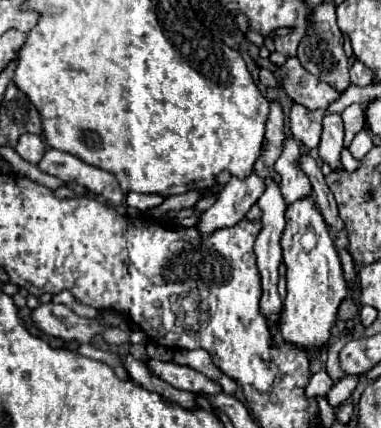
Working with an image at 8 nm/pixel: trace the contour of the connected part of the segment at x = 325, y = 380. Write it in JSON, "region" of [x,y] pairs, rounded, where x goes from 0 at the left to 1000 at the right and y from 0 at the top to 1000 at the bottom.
{"region":[[[843,867],[816,881],[816,890],[801,909],[803,930],[848,928],[869,904],[874,904],[874,890],[864,886],[864,876],[853,867]]]}

